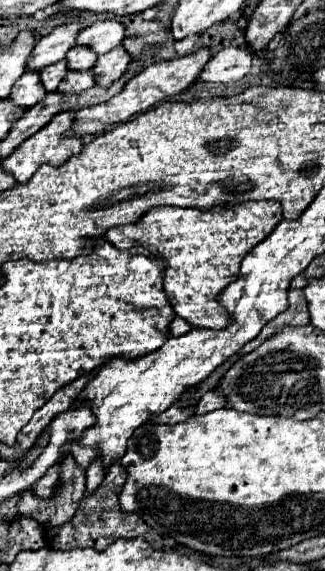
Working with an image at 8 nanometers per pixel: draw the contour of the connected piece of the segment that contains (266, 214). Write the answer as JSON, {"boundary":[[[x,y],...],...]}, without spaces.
{"boundary":[[[245,201],[239,205],[215,205],[211,211],[201,211],[197,207],[153,207],[145,215],[141,215],[139,221],[129,225],[111,227],[105,231],[103,239],[113,243],[117,249],[129,249],[129,247],[145,247],[153,255],[157,255],[165,263],[165,279],[163,279],[163,291],[173,307],[173,311],[191,323],[193,327],[203,329],[221,329],[229,323],[229,317],[225,315],[225,309],[217,303],[217,293],[221,293],[223,287],[229,285],[239,275],[239,267],[243,257],[261,243],[283,219],[281,205],[277,201]]]}

